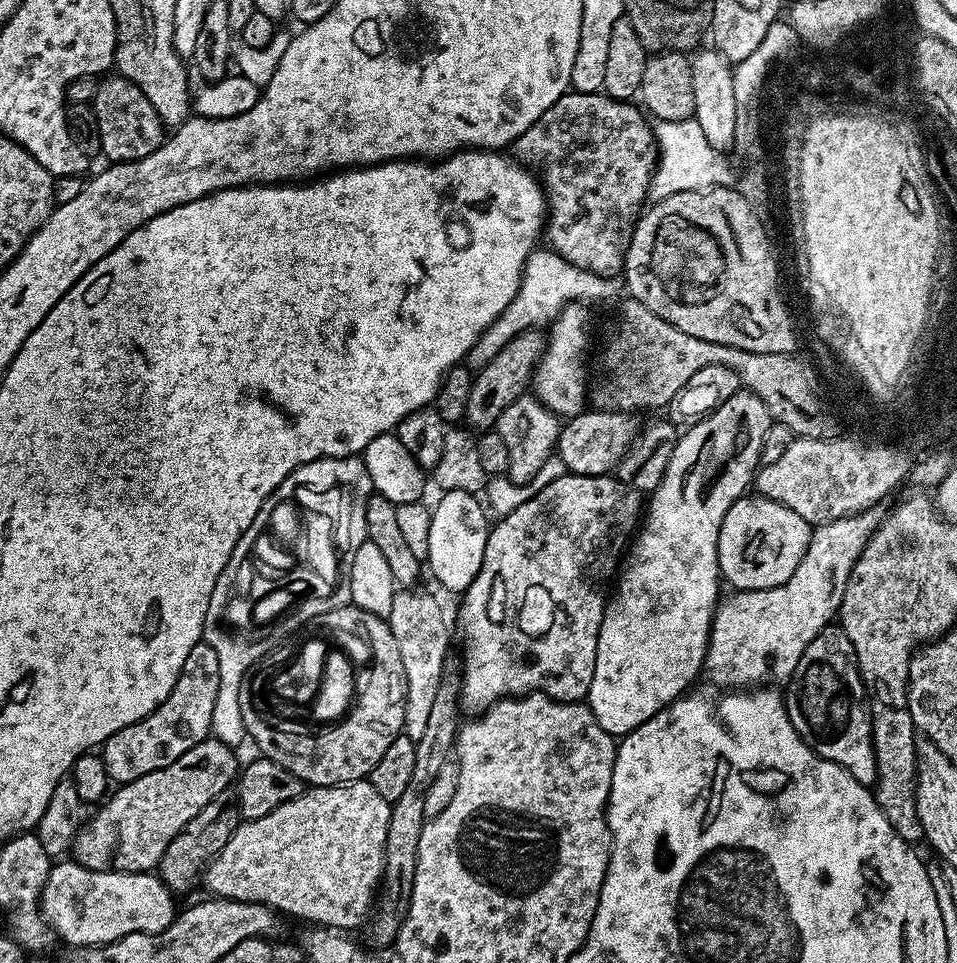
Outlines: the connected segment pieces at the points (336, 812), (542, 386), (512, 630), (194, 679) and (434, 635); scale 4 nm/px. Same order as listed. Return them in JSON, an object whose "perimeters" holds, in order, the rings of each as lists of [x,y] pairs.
{"perimeters":[[[[367,779],[356,780],[352,784],[336,784],[332,788],[313,788],[309,787],[298,798],[270,810],[257,820],[244,820],[234,830],[230,842],[222,846],[220,853],[216,855],[215,860],[211,860],[206,865],[202,873],[202,884],[209,888],[211,895],[225,900],[241,900],[247,904],[264,904],[277,913],[285,917],[297,916],[300,920],[308,920],[309,925],[323,926],[333,930],[348,930],[344,928],[359,929],[367,921],[373,907],[374,901],[378,895],[380,881],[384,879],[384,859],[386,858],[386,830],[390,826],[390,814],[392,805],[382,798],[381,794],[375,790],[374,786]]],[[[569,303],[561,309],[559,316],[551,321],[552,333],[547,333],[544,353],[534,369],[531,387],[536,399],[561,418],[585,411],[585,397],[590,392],[590,376],[588,380],[588,368],[584,365],[588,356],[587,310],[583,303]]],[[[565,474],[547,484],[541,492],[534,494],[526,502],[522,502],[516,508],[510,508],[505,516],[499,517],[491,525],[484,551],[484,561],[474,578],[474,582],[470,582],[468,589],[459,597],[460,613],[456,616],[456,624],[460,627],[460,640],[464,643],[464,664],[462,660],[460,678],[460,707],[465,713],[468,711],[472,712],[468,714],[479,714],[485,712],[497,700],[519,698],[530,692],[543,692],[552,700],[569,702],[580,702],[587,697],[590,682],[594,678],[594,662],[598,654],[598,630],[602,626],[606,603],[605,597],[600,597],[600,588],[607,586],[608,579],[610,579],[609,584],[613,579],[614,573],[621,563],[622,553],[625,551],[630,537],[637,531],[636,519],[639,516],[641,519],[641,493],[635,492],[633,488],[626,486],[621,480],[617,480],[615,475],[573,476]]],[[[205,642],[196,644],[186,657],[182,674],[178,674],[178,682],[174,682],[174,690],[170,690],[166,702],[159,704],[145,720],[115,732],[102,746],[109,781],[117,785],[134,782],[134,778],[142,778],[142,774],[150,774],[150,770],[162,770],[162,766],[170,766],[174,758],[182,758],[186,750],[209,739],[214,698],[218,698],[219,685],[218,656]]],[[[416,590],[397,591],[393,595],[390,614],[386,619],[394,634],[403,673],[406,674],[407,696],[403,733],[415,741],[426,730],[431,704],[438,694],[438,684],[441,682],[444,664],[450,654],[450,632],[439,602],[430,594],[420,596]]]]}

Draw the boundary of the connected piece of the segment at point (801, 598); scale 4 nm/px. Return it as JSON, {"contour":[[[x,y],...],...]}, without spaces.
{"contour":[[[877,506],[862,510],[854,516],[843,516],[815,525],[798,570],[794,570],[786,582],[757,592],[736,590],[731,593],[732,600],[721,599],[712,618],[712,633],[708,636],[708,649],[702,669],[703,675],[708,675],[709,682],[717,684],[720,690],[748,690],[763,685],[768,675],[781,682],[791,680],[798,666],[798,658],[802,658],[802,650],[806,650],[816,635],[837,619],[842,594],[846,590],[848,575],[854,570],[854,562],[858,562],[862,550],[868,545],[868,539],[884,523],[885,515],[885,509]]]}

